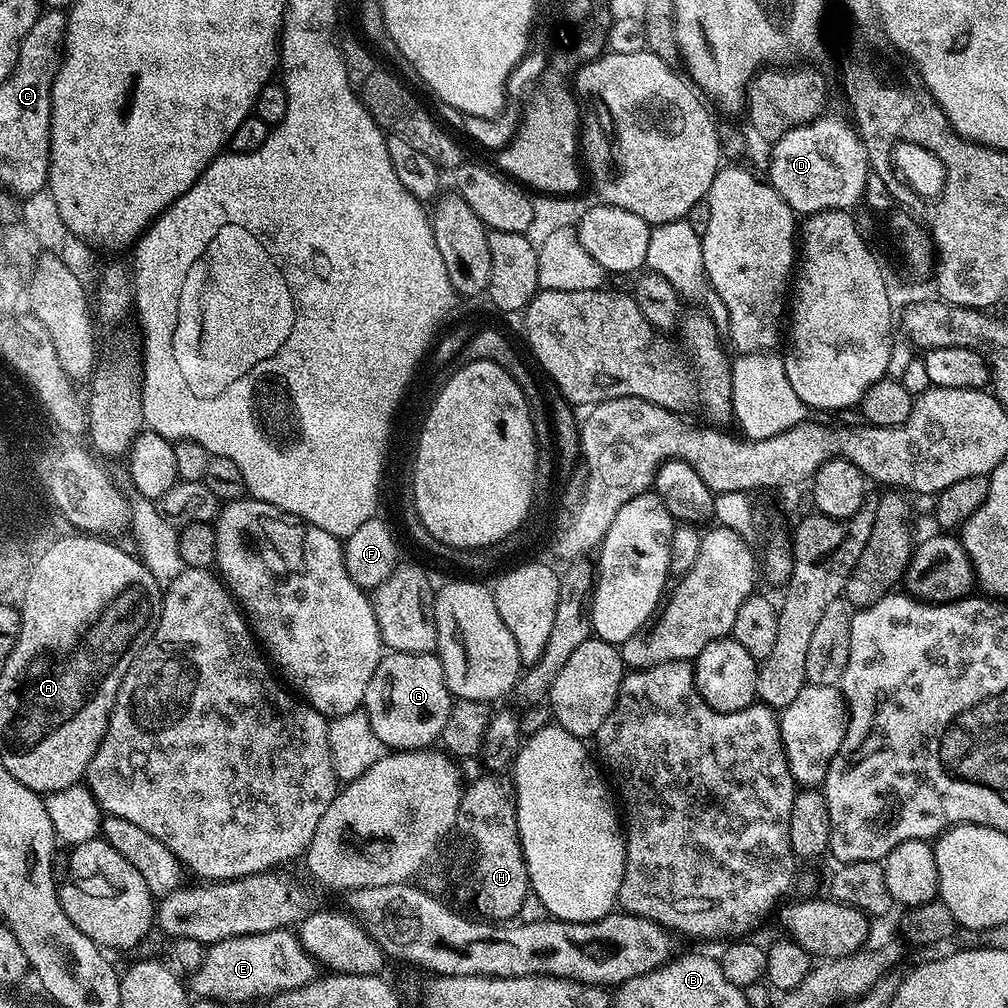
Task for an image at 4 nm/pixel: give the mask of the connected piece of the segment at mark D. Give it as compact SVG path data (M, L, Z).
M825 114L809 124L799 124L782 134L771 145L772 161L768 164L771 186L797 214L852 210L864 199L866 178L870 171L868 155L860 134L840 116Z

